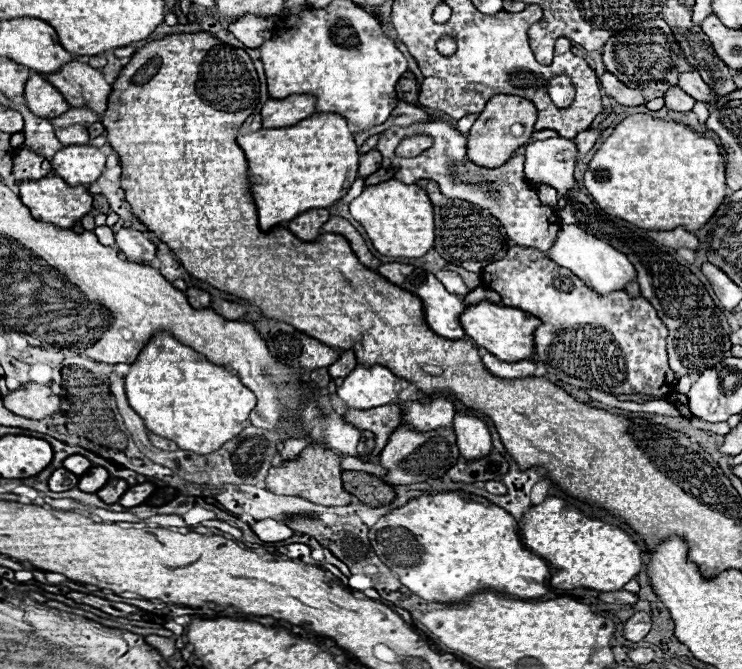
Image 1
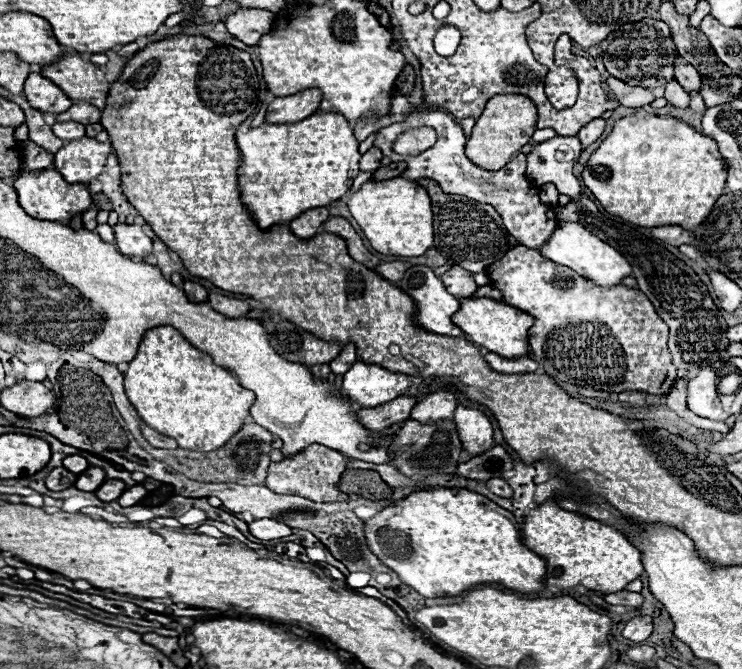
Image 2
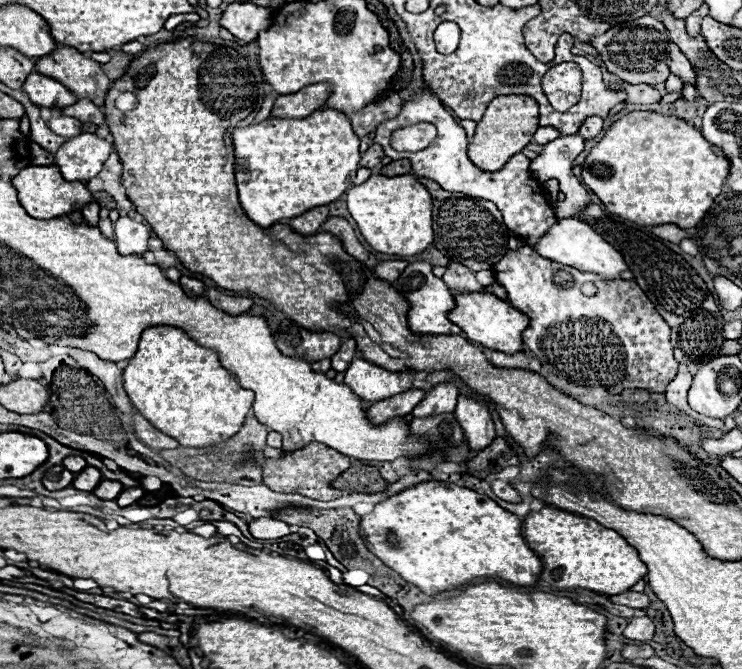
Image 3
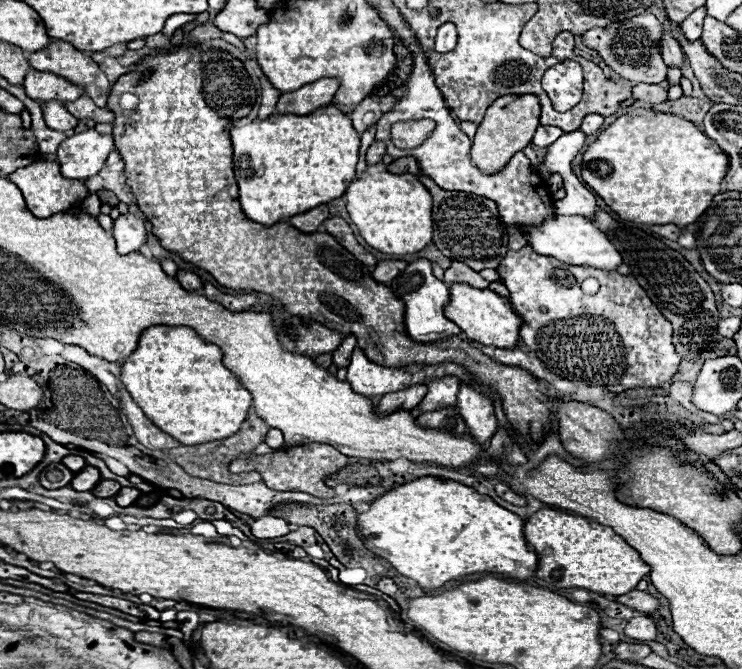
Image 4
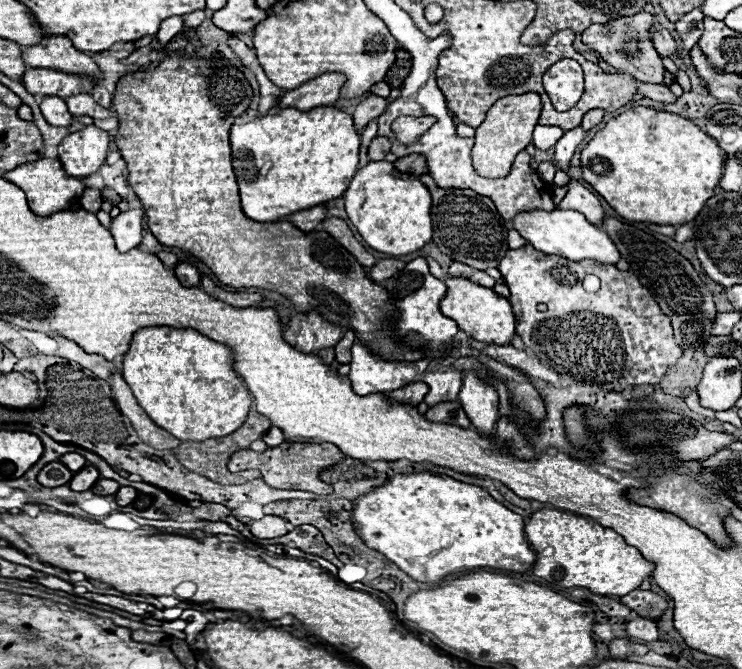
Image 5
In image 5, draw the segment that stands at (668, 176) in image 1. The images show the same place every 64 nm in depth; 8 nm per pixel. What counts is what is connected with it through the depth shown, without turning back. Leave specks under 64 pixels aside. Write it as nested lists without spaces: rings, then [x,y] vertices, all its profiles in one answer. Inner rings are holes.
[[[634,106],[606,122],[582,148],[584,180],[626,220],[686,224],[714,196],[724,152],[692,120],[646,106]]]

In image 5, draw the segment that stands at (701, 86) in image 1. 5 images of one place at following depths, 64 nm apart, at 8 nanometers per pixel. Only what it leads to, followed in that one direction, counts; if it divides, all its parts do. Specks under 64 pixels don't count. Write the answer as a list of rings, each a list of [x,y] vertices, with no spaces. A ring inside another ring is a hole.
[[[654,24],[650,28],[650,38],[654,42],[654,48],[662,56],[676,56],[676,40],[670,36],[670,32],[662,24]]]

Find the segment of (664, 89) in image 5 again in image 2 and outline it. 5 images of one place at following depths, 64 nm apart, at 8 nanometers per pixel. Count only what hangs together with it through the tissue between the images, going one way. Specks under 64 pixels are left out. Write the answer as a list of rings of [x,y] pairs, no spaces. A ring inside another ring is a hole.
[[[612,76],[608,78],[608,88],[616,94],[620,104],[628,106],[628,108],[642,108],[656,100],[656,96],[648,88],[628,86],[626,82],[620,82],[618,78],[612,78]]]

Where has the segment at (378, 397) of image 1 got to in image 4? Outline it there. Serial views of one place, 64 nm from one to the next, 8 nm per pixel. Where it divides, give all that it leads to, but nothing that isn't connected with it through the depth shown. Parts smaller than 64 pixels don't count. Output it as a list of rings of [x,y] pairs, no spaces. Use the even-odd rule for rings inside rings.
[[[354,348],[346,380],[350,382],[356,394],[372,398],[372,396],[384,396],[388,392],[398,392],[408,388],[412,384],[410,376],[420,370],[422,368],[416,366],[410,368],[380,366],[376,362],[370,362],[360,348]]]

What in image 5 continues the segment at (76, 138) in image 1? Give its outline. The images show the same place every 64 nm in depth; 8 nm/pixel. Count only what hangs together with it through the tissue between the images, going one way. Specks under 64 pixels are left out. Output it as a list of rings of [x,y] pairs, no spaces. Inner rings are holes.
[[[44,96],[40,100],[40,110],[42,110],[44,118],[48,120],[48,124],[52,124],[52,126],[64,126],[66,128],[72,122],[72,114],[68,114],[66,102],[62,98]]]

